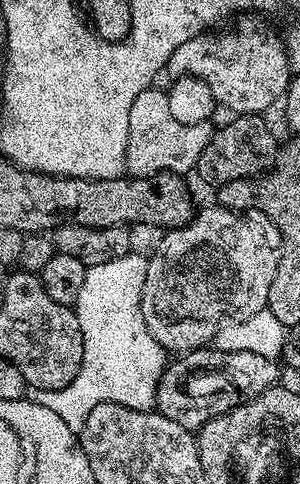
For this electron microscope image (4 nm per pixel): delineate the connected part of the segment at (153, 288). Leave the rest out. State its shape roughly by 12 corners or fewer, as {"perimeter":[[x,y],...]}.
{"perimeter":[[220,206],[147,260],[141,313],[169,354],[268,307],[282,238]]}

